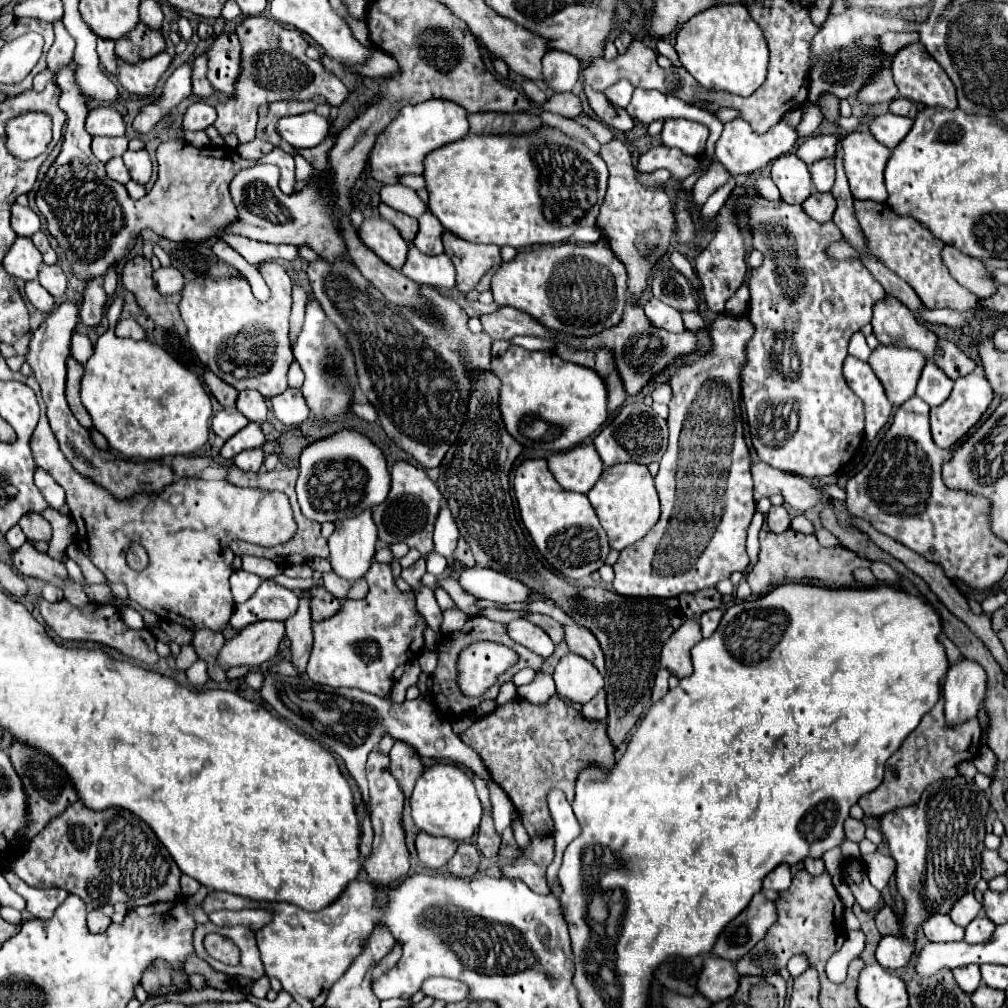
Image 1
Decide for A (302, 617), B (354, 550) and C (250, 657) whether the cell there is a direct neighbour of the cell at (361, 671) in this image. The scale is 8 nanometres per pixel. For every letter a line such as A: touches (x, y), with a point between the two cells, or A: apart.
A: touches (311, 647)
B: touches (369, 568)
C: apart

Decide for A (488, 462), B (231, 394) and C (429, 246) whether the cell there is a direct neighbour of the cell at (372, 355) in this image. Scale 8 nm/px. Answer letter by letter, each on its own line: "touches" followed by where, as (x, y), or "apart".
A: touches (465, 412)
B: apart
C: apart

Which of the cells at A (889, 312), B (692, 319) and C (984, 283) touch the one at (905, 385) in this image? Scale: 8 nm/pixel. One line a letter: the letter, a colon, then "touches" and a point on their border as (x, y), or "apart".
A: touches (906, 347)
B: apart
C: apart

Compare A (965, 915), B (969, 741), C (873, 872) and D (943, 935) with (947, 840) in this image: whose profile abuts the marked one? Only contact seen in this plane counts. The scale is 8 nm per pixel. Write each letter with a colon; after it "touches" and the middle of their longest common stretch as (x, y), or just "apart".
A: touches (958, 900)
B: touches (920, 797)
C: touches (894, 863)
D: touches (930, 916)

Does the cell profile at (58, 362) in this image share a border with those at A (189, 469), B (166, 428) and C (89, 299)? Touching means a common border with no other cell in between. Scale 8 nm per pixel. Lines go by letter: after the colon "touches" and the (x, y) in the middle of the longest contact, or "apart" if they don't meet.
A: touches (173, 470)
B: touches (153, 459)
C: touches (78, 310)

